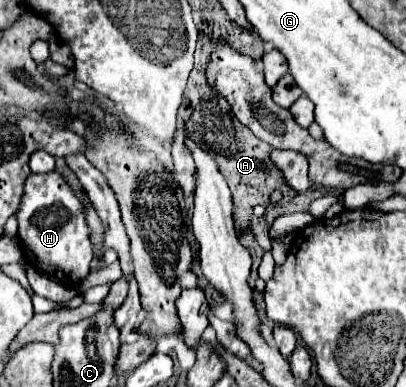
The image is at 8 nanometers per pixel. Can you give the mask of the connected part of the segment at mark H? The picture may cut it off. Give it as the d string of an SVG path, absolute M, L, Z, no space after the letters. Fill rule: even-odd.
M57 172L31 174L23 184L23 198L17 210L17 236L27 258L45 274L53 274L65 286L79 286L89 274L93 248L89 242L89 228L85 224L83 204L73 194L69 184Z

